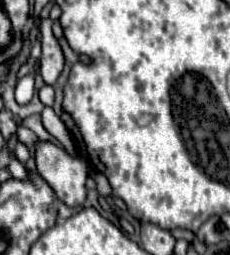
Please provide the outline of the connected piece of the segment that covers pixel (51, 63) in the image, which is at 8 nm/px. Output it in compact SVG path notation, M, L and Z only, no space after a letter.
M45 18L41 22L41 34L43 34L43 54L41 54L41 70L39 74L43 76L43 82L53 86L59 78L59 74L63 72L65 66L65 58L61 52L61 46L57 42L57 38L51 32L51 20Z

